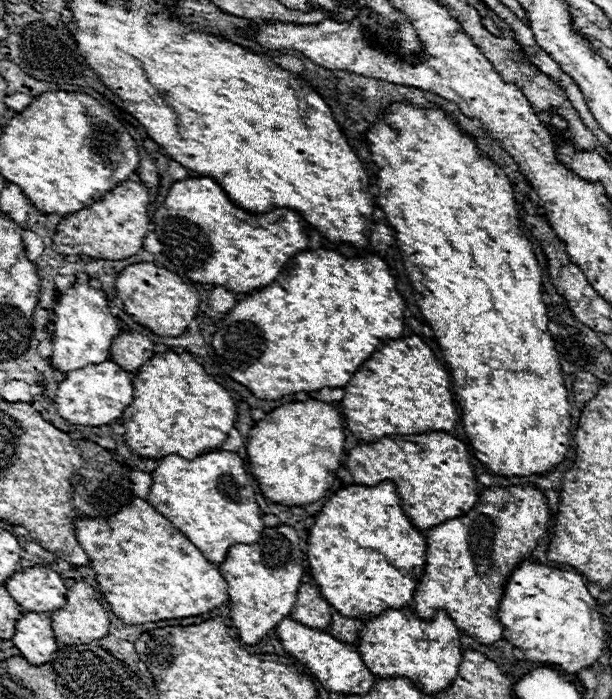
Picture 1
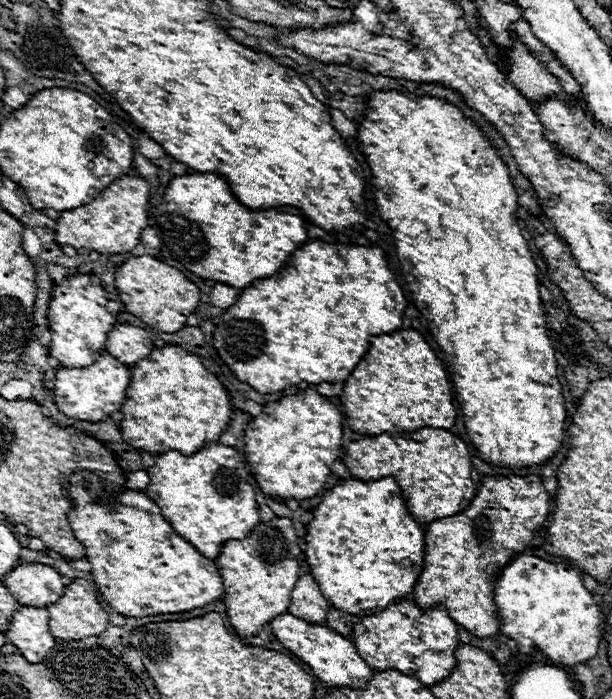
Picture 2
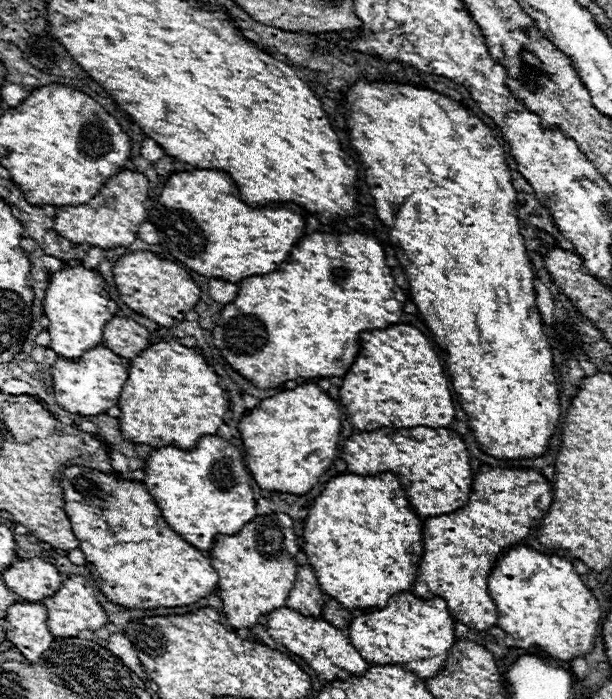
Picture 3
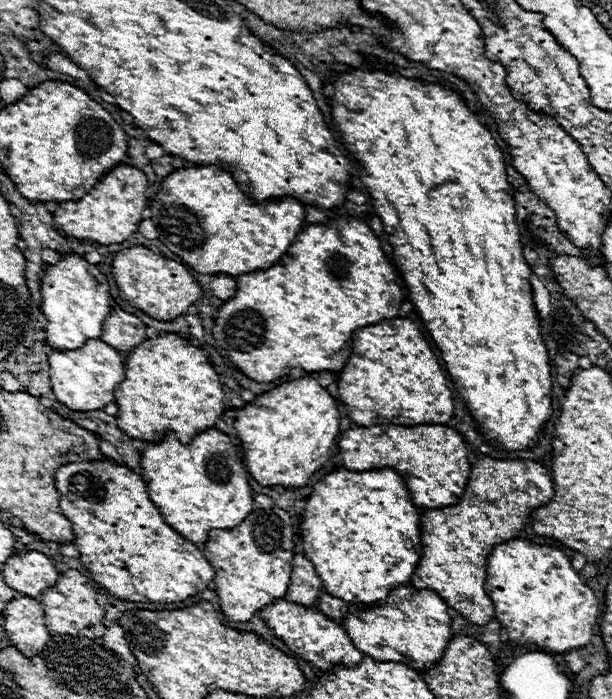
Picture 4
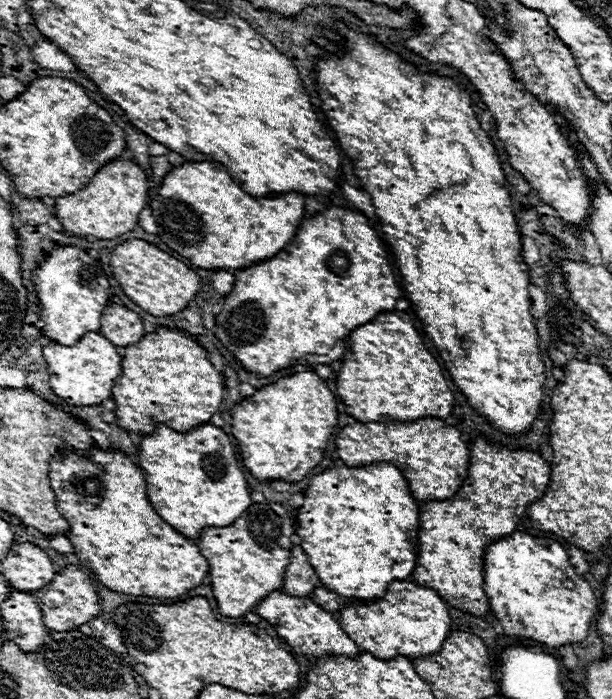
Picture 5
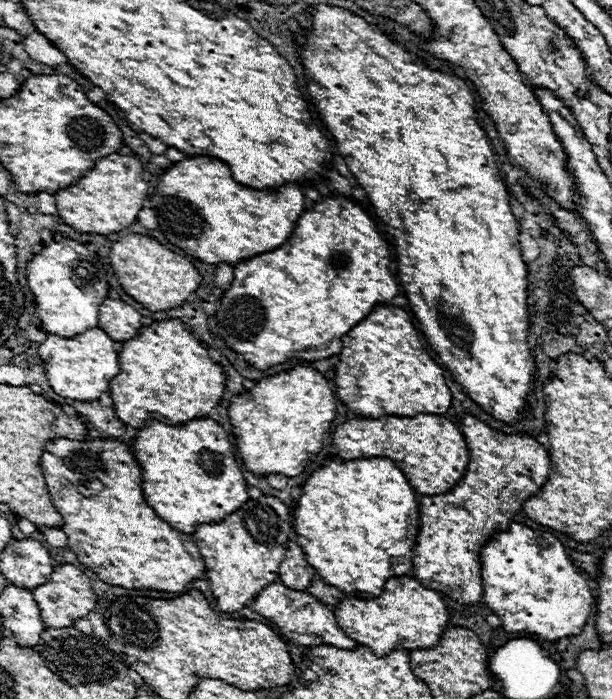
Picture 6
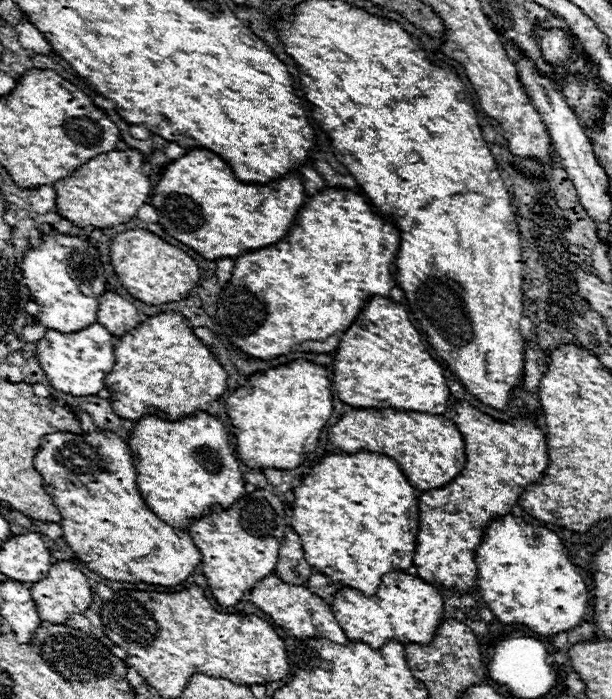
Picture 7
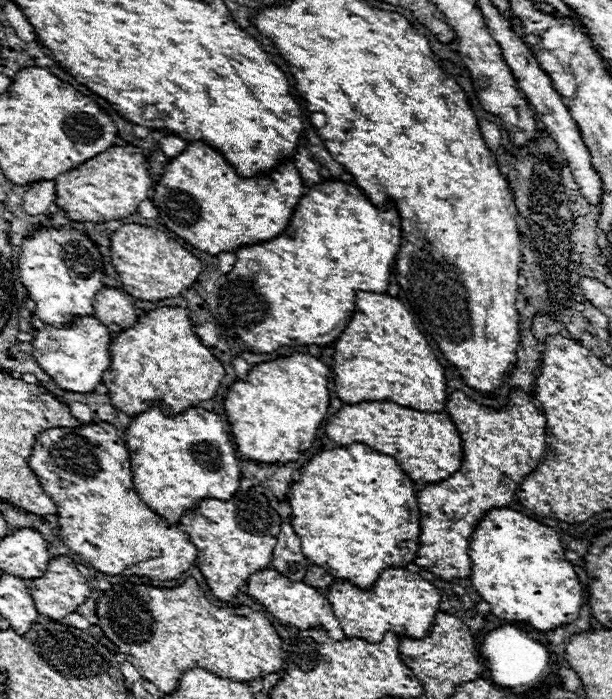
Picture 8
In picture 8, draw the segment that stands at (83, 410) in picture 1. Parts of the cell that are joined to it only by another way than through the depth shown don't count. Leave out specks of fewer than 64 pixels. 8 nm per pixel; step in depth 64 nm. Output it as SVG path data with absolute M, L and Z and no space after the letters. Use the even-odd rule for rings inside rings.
M76 316L68 328L62 328L62 332L50 332L50 324L44 324L40 330L32 330L32 336L32 356L60 388L72 392L96 390L96 384L102 380L102 374L110 364L108 350L112 340L112 332L100 320L94 316Z

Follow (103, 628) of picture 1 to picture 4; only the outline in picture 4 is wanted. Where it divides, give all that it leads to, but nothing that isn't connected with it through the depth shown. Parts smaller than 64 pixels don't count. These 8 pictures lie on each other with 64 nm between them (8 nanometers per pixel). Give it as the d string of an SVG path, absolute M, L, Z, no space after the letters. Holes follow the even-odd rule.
M68 570L58 576L58 582L40 594L38 598L42 602L46 628L52 634L78 634L82 628L90 628L92 624L100 622L104 618L104 610L98 604L98 592L96 582L88 576L80 574L78 570Z

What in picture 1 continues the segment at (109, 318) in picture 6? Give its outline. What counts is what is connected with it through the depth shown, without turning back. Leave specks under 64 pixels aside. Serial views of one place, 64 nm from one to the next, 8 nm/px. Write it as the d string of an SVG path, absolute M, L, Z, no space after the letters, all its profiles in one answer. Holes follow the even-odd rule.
M122 330L110 346L110 356L126 372L136 372L146 360L154 356L154 342L146 334Z

